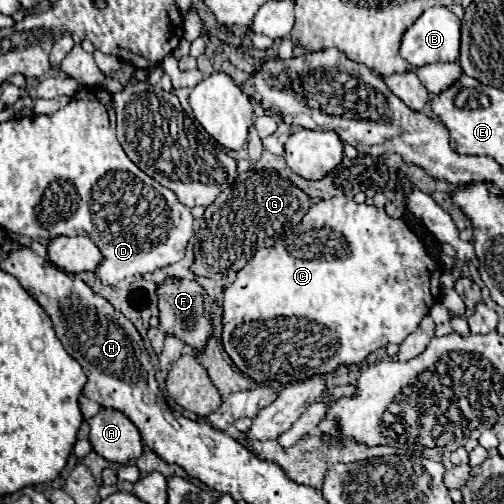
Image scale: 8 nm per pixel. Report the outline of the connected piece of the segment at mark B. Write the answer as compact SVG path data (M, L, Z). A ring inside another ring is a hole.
M429 8L405 32L405 38L401 42L401 56L415 68L421 68L431 62L455 62L459 58L459 38L461 20L449 8Z

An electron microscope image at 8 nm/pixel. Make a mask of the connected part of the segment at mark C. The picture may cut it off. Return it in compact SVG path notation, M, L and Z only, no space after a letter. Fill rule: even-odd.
M335 196L329 200L319 200L311 204L303 220L295 226L291 240L285 244L275 244L271 248L261 248L255 252L255 256L237 272L237 278L233 284L225 288L223 296L223 346L225 352L231 356L235 366L251 376L257 384L263 382L279 382L279 384L291 384L291 382L301 382L307 380L315 374L329 374L335 372L339 366L349 366L349 364L361 364L371 352L385 348L387 344L401 344L411 332L417 330L419 322L429 314L429 310L439 302L441 298L441 264L433 260L423 242L407 228L403 218L391 218L383 208L375 208L373 204L357 204L347 196Z

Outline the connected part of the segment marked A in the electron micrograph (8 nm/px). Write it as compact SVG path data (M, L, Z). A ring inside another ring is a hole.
M103 408L89 420L91 446L109 462L125 464L143 454L143 442L137 426L119 410Z

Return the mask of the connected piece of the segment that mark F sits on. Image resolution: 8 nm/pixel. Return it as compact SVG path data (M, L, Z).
M165 278L157 284L159 298L159 330L165 336L175 336L187 344L197 356L205 352L207 340L213 334L213 300L195 280Z

